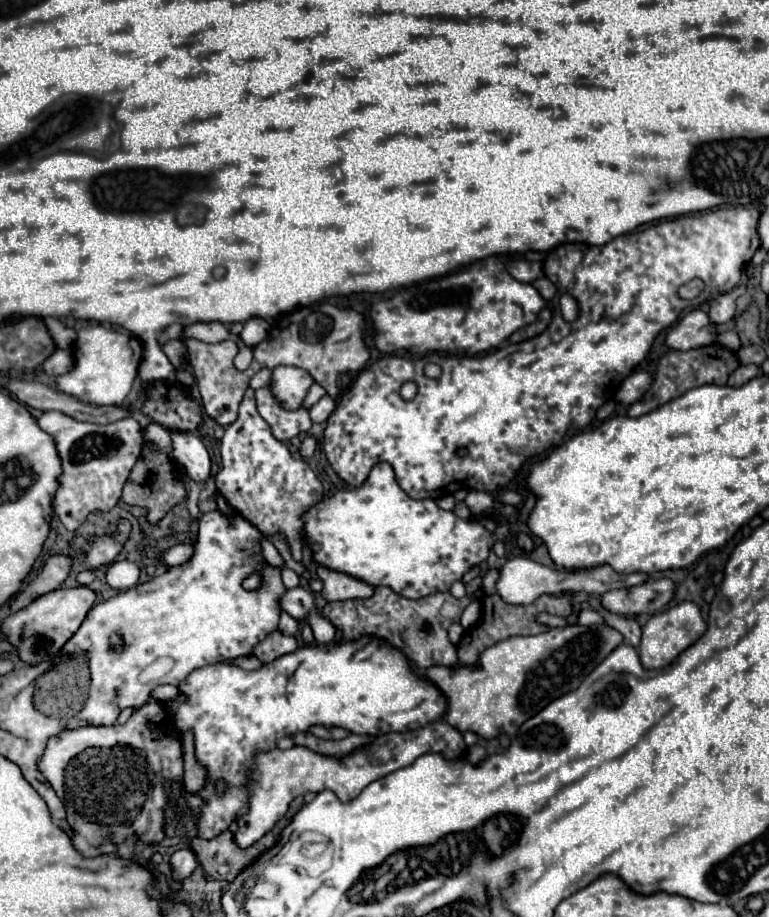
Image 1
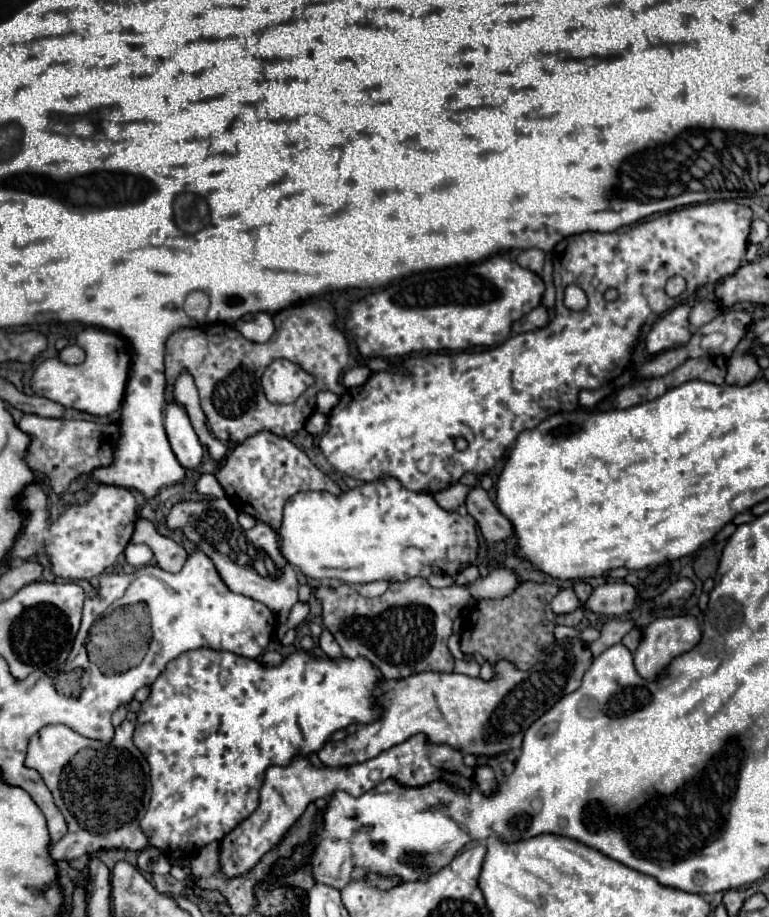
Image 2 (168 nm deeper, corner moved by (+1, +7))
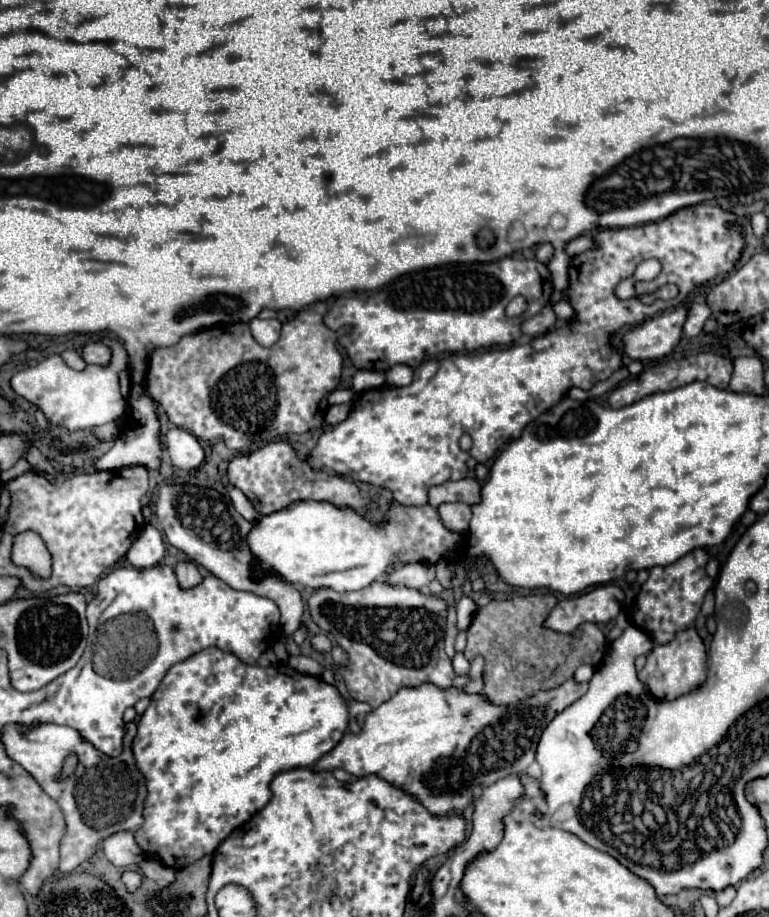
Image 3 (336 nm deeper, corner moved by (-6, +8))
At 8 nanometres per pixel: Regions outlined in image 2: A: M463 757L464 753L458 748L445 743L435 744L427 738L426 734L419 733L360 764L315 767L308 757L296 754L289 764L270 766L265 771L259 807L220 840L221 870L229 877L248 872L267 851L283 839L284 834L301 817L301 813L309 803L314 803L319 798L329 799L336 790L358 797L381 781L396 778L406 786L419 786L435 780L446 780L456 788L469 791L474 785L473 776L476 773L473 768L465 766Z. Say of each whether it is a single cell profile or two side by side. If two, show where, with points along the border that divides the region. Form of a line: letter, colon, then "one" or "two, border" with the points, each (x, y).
A: one

